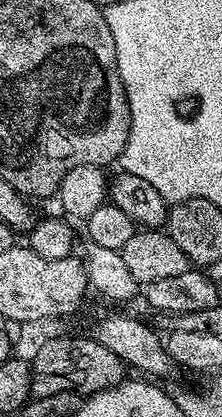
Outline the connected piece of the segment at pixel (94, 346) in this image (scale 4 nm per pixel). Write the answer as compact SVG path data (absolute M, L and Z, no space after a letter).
M60 335L57 339L48 339L37 349L36 356L31 356L33 396L50 397L54 393L78 391L87 397L94 391L104 391L124 382L125 363L115 353L110 353L106 345L84 335Z

